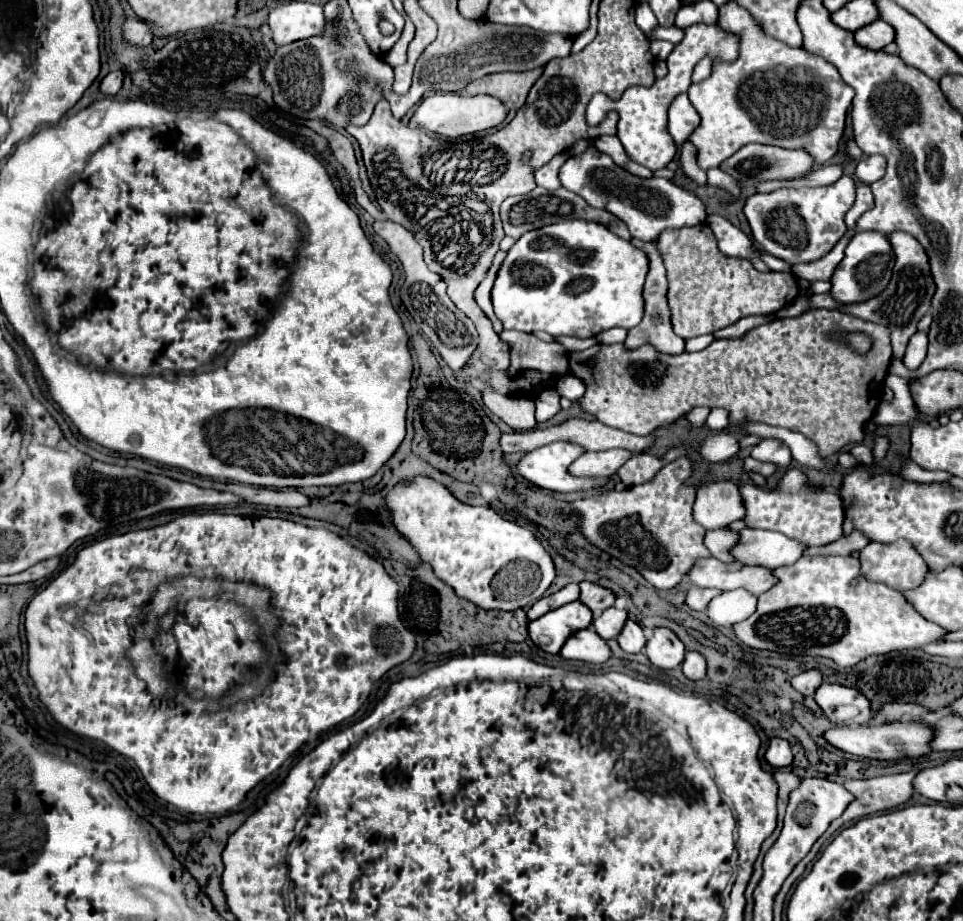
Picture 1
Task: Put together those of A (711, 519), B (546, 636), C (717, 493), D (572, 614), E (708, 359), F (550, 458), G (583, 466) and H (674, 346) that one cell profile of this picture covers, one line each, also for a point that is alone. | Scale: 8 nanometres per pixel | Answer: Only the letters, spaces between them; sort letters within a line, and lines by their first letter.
A C
B D
E
F
G
H

